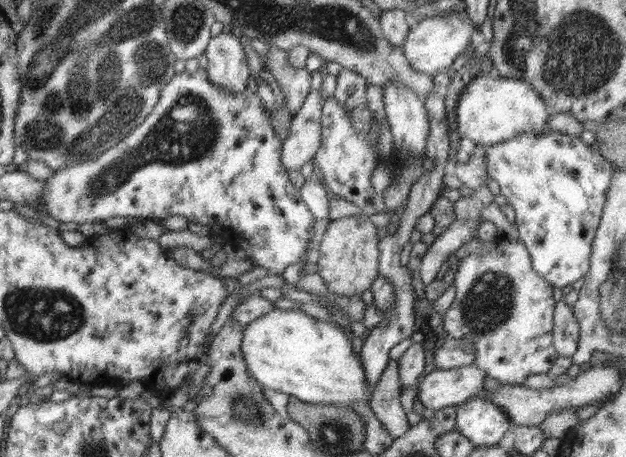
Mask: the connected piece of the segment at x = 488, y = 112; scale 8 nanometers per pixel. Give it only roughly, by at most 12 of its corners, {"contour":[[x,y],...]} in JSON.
{"contour":[[481,73],[457,101],[457,133],[487,147],[546,134],[529,82]]}

